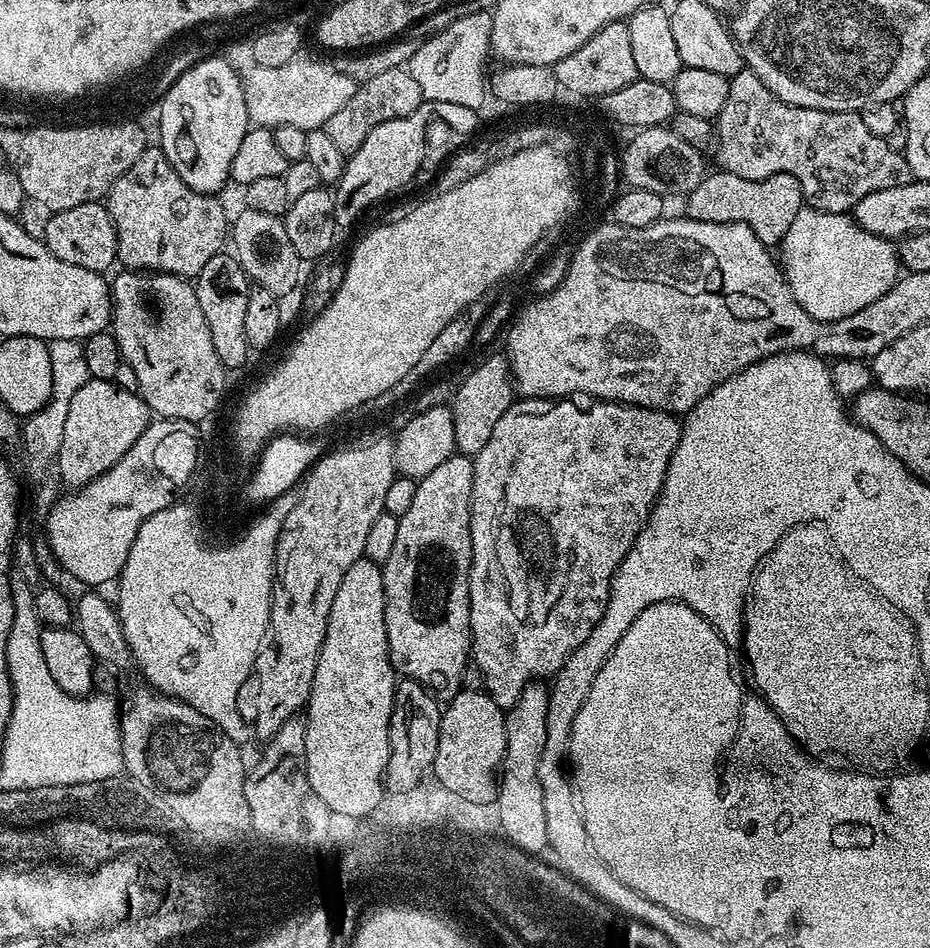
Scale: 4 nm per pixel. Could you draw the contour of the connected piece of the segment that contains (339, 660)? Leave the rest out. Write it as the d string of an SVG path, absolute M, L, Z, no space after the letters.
M362 558L346 570L346 578L342 578L342 586L338 586L338 594L334 594L326 638L318 654L312 692L306 705L305 754L309 782L337 817L356 818L361 812L368 812L368 808L373 808L386 795L384 771L390 758L388 731L397 683L386 638L384 573L381 565Z

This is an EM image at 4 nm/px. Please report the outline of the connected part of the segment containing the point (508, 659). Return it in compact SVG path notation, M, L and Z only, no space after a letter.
M548 398L517 399L510 406L510 410L506 410L506 414L502 414L502 418L498 418L498 423L494 426L494 431L490 434L490 439L486 441L486 446L482 446L482 450L472 461L472 465L474 466L474 486L472 487L472 505L470 506L470 538L472 539L472 565L470 566L471 659L474 661L475 667L480 669L480 673L484 678L483 691L488 693L488 697L490 697L498 707L505 710L512 708L514 702L518 702L518 694L522 694L522 690L526 690L528 684L540 682L545 678L555 676L557 670L566 662L566 658L570 658L570 654L574 654L574 650L578 650L578 646L582 646L582 642L586 642L586 638L590 638L594 626L598 626L598 622L602 622L602 614L606 614L606 602L610 598L612 576L616 573L616 567L622 562L622 558L626 558L626 554L630 550L630 546L636 541L636 536L640 532L640 529L643 528L647 522L664 485L666 470L670 466L670 458L674 454L674 450L680 441L682 424L673 413L659 412L653 408L640 408L637 404L622 404L619 402L596 402L591 405L593 408L587 412L586 409L579 408L576 404L579 403L572 398L560 398L555 402Z

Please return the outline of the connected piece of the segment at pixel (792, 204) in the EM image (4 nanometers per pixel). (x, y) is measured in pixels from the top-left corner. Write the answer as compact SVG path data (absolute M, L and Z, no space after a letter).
M709 171L683 197L683 215L698 222L722 222L723 224L745 224L754 230L754 234L763 244L769 246L779 245L784 239L786 230L798 218L801 208L805 207L804 195L800 189L798 178L790 174L774 174L770 178L751 180L738 178L738 174Z

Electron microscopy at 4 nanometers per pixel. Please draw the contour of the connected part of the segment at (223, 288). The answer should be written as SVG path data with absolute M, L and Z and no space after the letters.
M231 251L219 252L194 277L194 287L198 294L198 306L202 306L202 315L206 317L206 326L210 326L210 339L214 342L218 358L225 369L242 367L250 355L246 342L246 302L250 281L244 268Z

